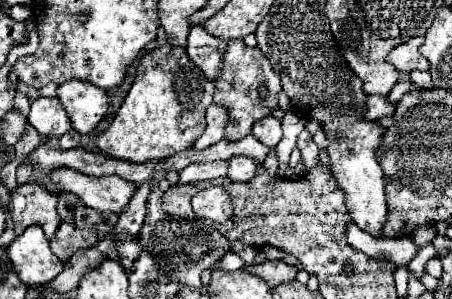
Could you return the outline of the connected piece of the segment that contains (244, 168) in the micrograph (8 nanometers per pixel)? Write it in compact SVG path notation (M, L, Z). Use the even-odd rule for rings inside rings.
M236 156L236 158L230 158L226 160L228 164L228 178L232 182L246 182L254 176L254 170L258 168L258 164L254 164L252 158L246 158L246 156Z

